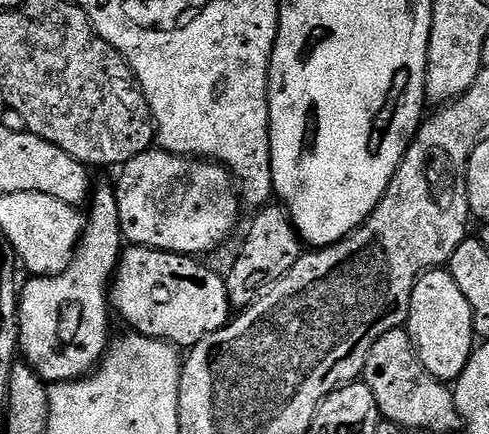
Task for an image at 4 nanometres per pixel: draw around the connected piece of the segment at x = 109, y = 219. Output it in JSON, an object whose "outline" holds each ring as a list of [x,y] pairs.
{"outline":[[[111,182],[109,183],[104,183],[99,186],[97,186],[95,188],[95,190],[93,190],[91,192],[90,195],[90,206],[87,208],[87,210],[89,209],[89,211],[86,211],[86,226],[84,228],[84,233],[83,235],[81,235],[80,237],[80,243],[79,245],[76,246],[76,255],[72,258],[72,260],[70,261],[70,265],[68,266],[67,269],[64,270],[64,272],[62,272],[60,275],[49,275],[47,277],[32,277],[29,278],[27,281],[29,282],[28,284],[25,285],[23,284],[22,290],[19,292],[18,295],[18,314],[20,317],[20,345],[19,345],[19,350],[22,352],[23,358],[26,360],[26,362],[28,362],[28,364],[30,366],[32,366],[32,368],[34,368],[34,370],[36,370],[37,373],[39,373],[41,379],[44,380],[45,383],[51,385],[53,383],[71,383],[72,380],[74,379],[83,379],[91,374],[93,374],[94,368],[97,366],[97,364],[99,364],[100,360],[104,358],[106,352],[109,350],[110,347],[110,339],[109,339],[109,343],[108,343],[108,311],[109,311],[109,315],[110,315],[110,284],[116,274],[116,266],[119,265],[120,263],[120,252],[122,250],[122,236],[120,234],[120,222],[118,221],[118,197],[116,196],[116,189],[115,186],[113,186],[113,184]]]}

